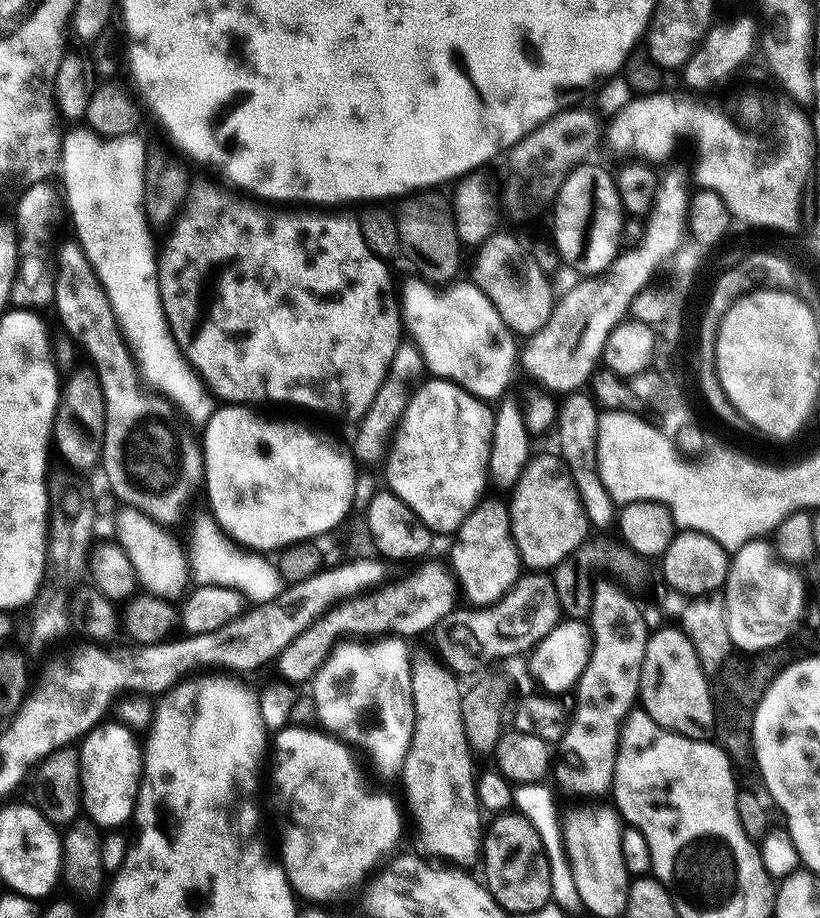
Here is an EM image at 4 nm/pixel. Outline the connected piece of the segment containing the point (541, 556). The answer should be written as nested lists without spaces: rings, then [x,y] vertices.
[[[533,455],[528,465],[522,470],[518,482],[511,488],[507,497],[508,513],[510,514],[510,530],[514,542],[518,546],[520,563],[528,570],[553,570],[561,562],[575,554],[580,546],[589,539],[590,525],[583,509],[582,500],[575,488],[574,478],[570,470],[564,465],[559,455],[536,456]]]

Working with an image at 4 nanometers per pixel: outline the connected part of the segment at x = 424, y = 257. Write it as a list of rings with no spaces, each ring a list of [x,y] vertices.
[[[421,190],[403,197],[394,215],[399,230],[399,240],[404,254],[415,262],[419,275],[437,286],[451,283],[460,266],[462,245],[457,238],[453,209],[446,196],[436,190]]]

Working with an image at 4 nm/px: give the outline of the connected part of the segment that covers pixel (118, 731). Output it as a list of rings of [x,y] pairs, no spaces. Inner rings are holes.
[[[101,722],[96,725],[95,728],[92,729],[91,732],[88,733],[87,736],[83,737],[79,741],[78,751],[80,756],[80,803],[82,805],[82,812],[87,819],[91,820],[93,824],[96,825],[97,828],[101,830],[120,830],[125,826],[124,823],[131,821],[133,819],[135,810],[136,810],[136,799],[138,798],[138,790],[140,789],[140,775],[144,772],[144,758],[142,755],[142,744],[138,739],[136,741],[137,733],[133,731],[133,729],[127,728],[125,724],[121,724],[119,722],[111,722],[112,724],[108,724],[109,722]]]

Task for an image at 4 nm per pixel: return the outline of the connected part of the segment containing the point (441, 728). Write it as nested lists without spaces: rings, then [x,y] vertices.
[[[420,648],[411,653],[410,690],[416,725],[398,780],[404,783],[403,803],[416,827],[415,851],[440,862],[472,866],[468,864],[475,860],[477,863],[481,855],[486,828],[483,823],[480,825],[482,809],[476,793],[478,768],[472,765],[474,753],[462,722],[462,687],[456,680],[459,680],[457,673],[447,668],[435,651]]]

